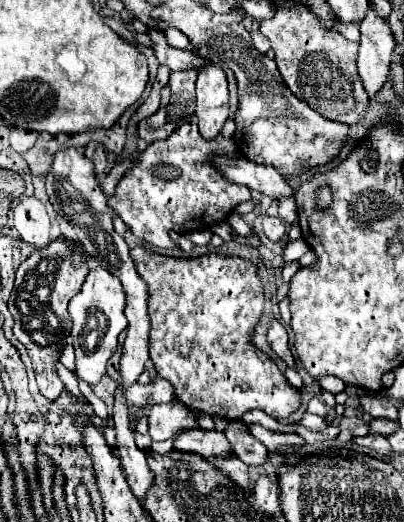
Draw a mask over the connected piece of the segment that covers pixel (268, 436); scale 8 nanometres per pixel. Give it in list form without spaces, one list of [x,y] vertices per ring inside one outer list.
[[[248,426],[248,430],[252,432],[252,436],[256,440],[260,440],[270,452],[278,452],[278,454],[288,454],[292,452],[294,446],[298,444],[304,444],[304,440],[298,436],[298,434],[280,434],[280,432],[272,432],[272,430],[266,430],[262,426]]]

